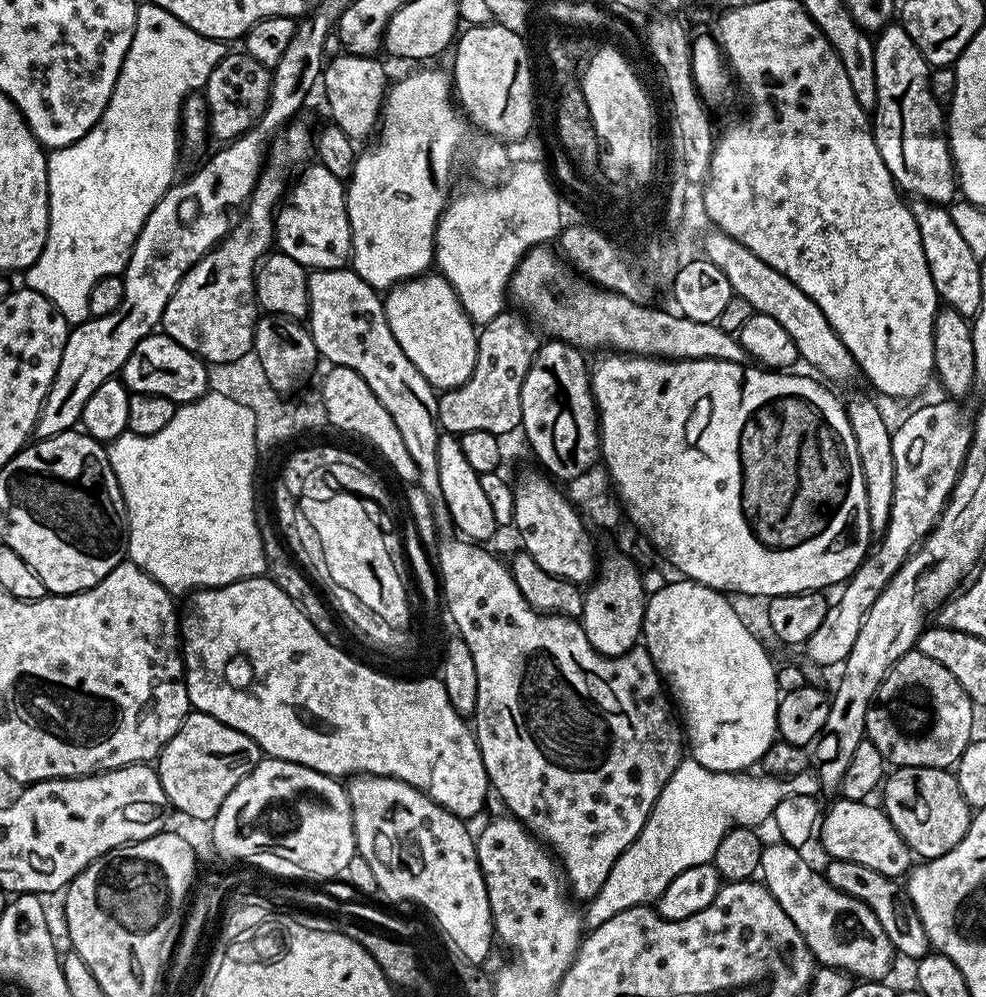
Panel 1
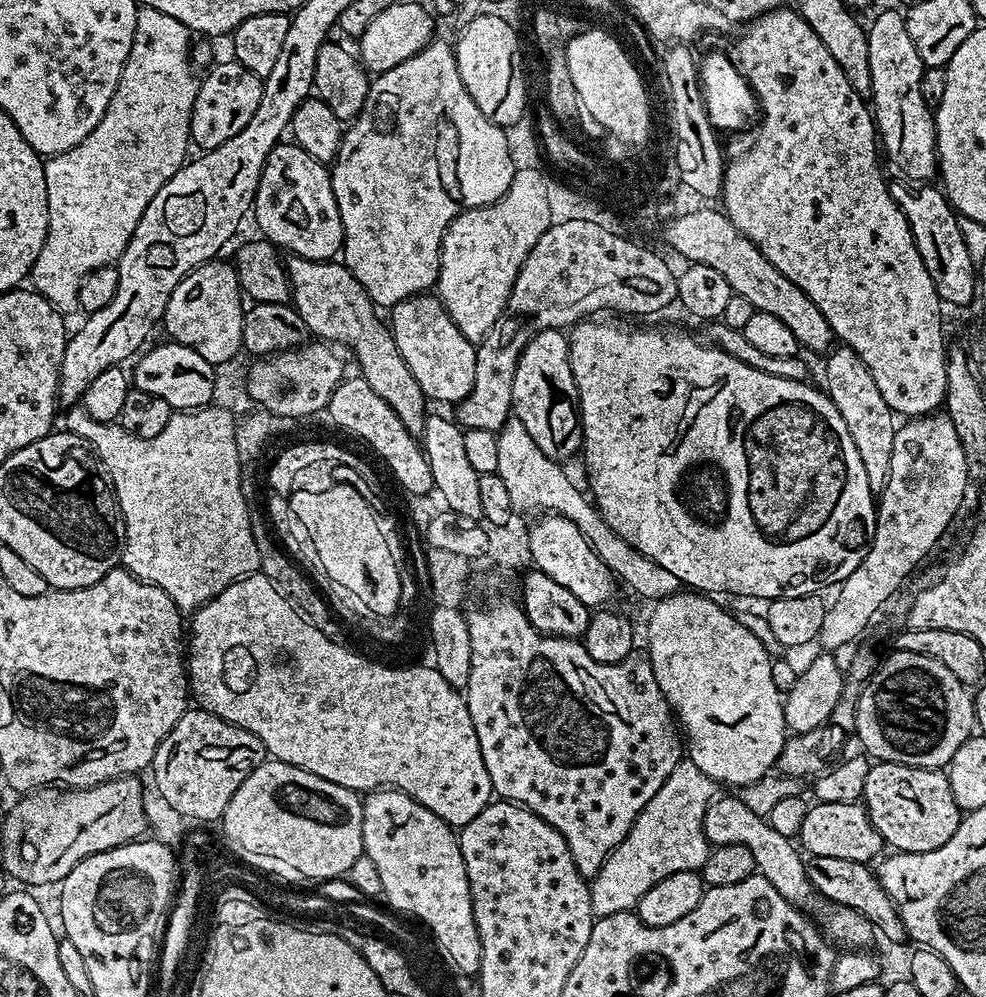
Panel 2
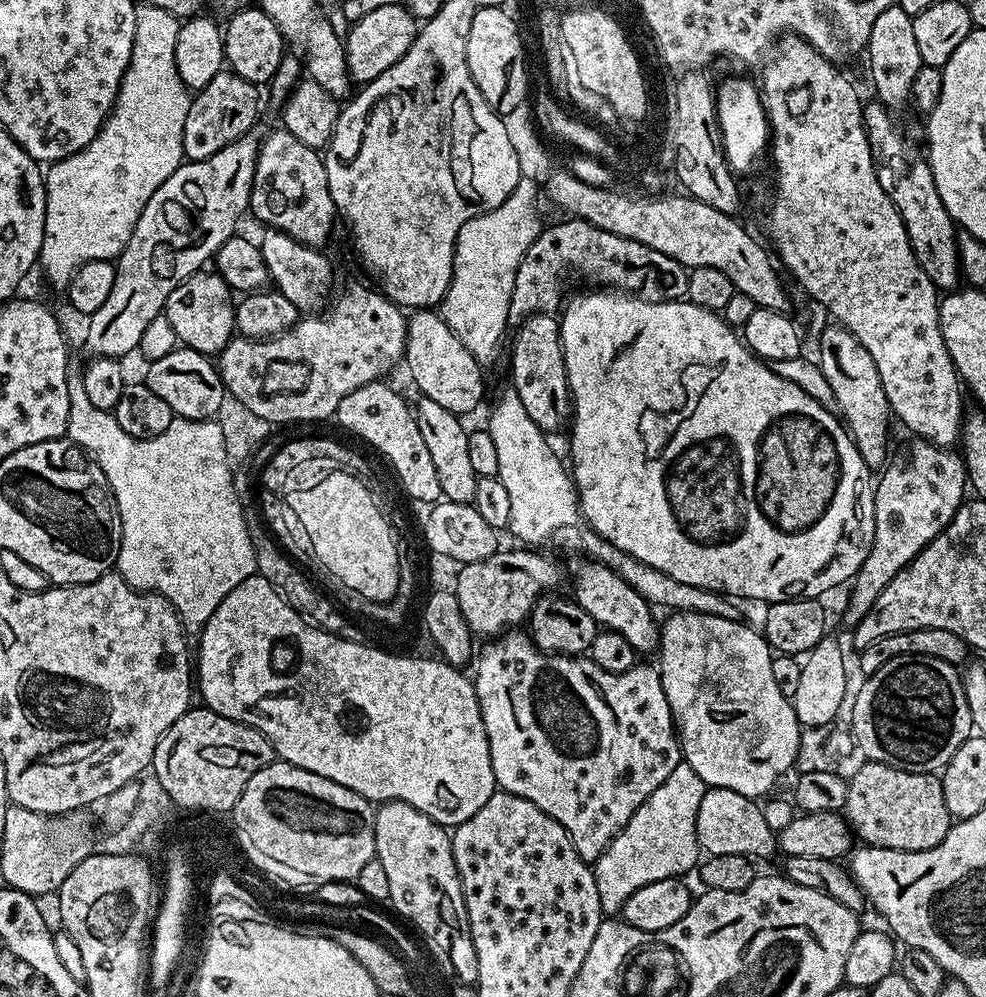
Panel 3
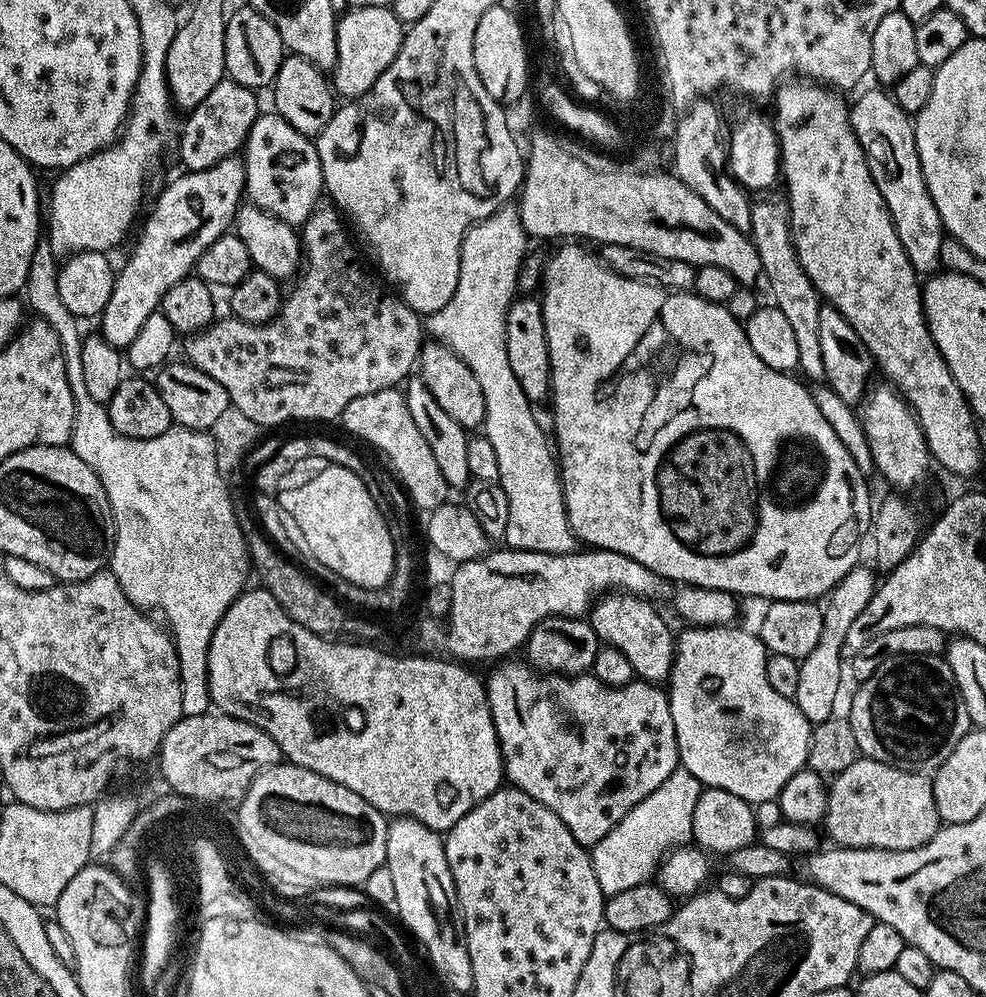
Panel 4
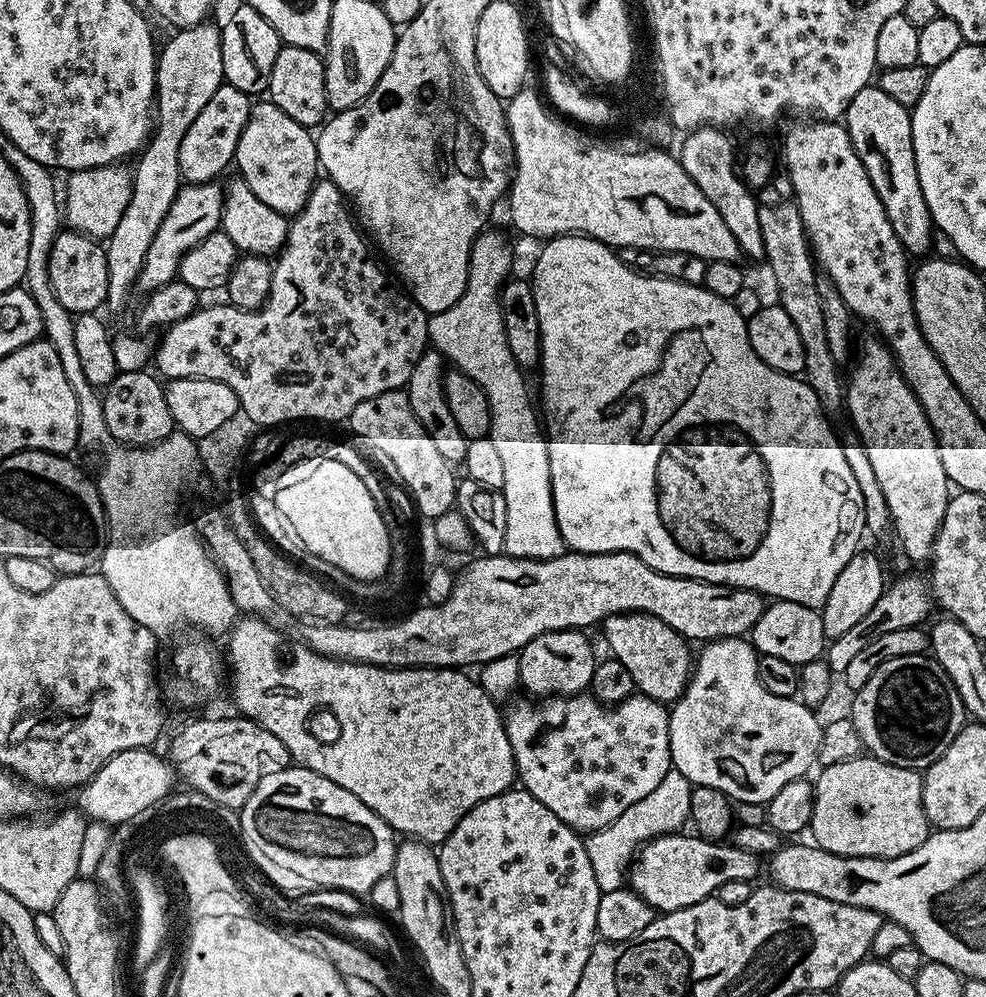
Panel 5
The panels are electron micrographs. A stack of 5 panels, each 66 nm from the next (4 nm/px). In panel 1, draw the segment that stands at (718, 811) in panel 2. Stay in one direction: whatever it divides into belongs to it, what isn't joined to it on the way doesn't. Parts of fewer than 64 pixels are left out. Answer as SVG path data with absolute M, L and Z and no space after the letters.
M781 840L775 842L764 847L760 878L802 934L813 959L823 967L842 969L863 981L885 981L896 951L874 912L860 899L838 891L819 869L809 866L799 849Z

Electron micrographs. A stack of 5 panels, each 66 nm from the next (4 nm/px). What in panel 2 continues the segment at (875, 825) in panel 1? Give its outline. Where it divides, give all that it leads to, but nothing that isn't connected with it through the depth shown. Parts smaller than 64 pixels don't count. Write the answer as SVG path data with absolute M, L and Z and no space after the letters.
M846 802L813 803L807 809L805 818L802 819L798 844L808 856L850 858L850 862L862 862L863 864L872 862L872 859L875 861L886 848L884 839L870 822L868 809L860 802L855 804Z

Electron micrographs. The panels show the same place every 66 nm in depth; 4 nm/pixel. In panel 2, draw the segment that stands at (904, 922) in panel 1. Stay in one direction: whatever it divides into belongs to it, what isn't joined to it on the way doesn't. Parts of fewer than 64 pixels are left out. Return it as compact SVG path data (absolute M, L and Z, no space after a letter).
M808 856L805 863L805 876L817 895L823 897L829 905L848 907L850 910L861 912L875 931L888 940L905 939L904 923L898 914L896 904L886 894L875 871L868 864L850 862L850 858Z

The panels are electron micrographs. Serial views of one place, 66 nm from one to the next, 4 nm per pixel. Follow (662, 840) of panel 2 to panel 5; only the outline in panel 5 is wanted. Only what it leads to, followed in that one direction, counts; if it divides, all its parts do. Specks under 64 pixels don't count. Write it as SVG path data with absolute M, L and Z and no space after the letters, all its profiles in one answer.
M670 771L662 782L642 802L634 802L610 826L591 833L584 840L586 854L590 854L590 866L594 866L594 878L598 878L601 893L625 887L626 873L636 859L636 853L650 840L657 836L670 836L681 831L684 823L691 817L690 798L694 785L681 772Z

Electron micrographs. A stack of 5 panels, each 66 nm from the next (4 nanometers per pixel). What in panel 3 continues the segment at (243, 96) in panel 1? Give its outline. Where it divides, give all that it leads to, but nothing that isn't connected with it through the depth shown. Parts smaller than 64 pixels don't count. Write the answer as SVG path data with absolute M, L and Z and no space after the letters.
M221 70L214 74L206 86L192 96L190 114L186 114L184 127L184 154L188 160L205 160L222 146L230 146L238 138L257 127L256 115L260 112L260 96L257 85L246 82L238 73Z

